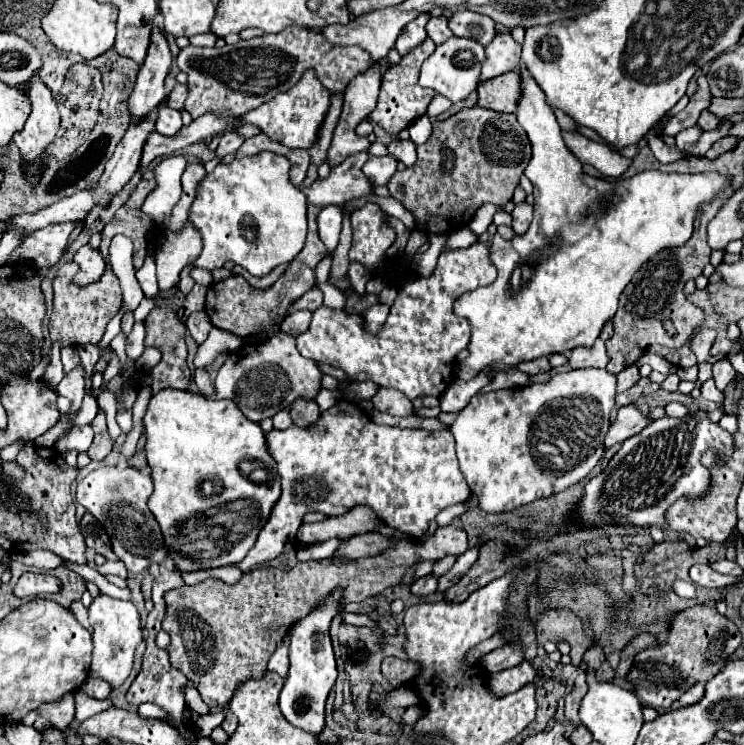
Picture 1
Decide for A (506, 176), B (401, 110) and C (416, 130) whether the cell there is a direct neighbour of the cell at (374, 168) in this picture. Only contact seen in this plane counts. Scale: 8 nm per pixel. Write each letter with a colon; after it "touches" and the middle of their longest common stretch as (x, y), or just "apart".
A: touches (391, 178)
B: apart
C: apart

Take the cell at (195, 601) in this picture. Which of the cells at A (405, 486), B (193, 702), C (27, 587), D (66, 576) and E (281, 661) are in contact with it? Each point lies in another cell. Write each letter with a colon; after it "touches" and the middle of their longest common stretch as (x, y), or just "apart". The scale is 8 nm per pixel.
A: touches (254, 567)
B: touches (202, 698)
C: apart
D: apart
E: touches (274, 650)

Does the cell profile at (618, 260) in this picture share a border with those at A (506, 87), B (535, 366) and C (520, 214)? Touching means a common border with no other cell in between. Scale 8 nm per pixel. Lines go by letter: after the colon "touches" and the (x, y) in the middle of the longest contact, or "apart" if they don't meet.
A: touches (521, 89)
B: touches (531, 359)
C: touches (530, 224)

